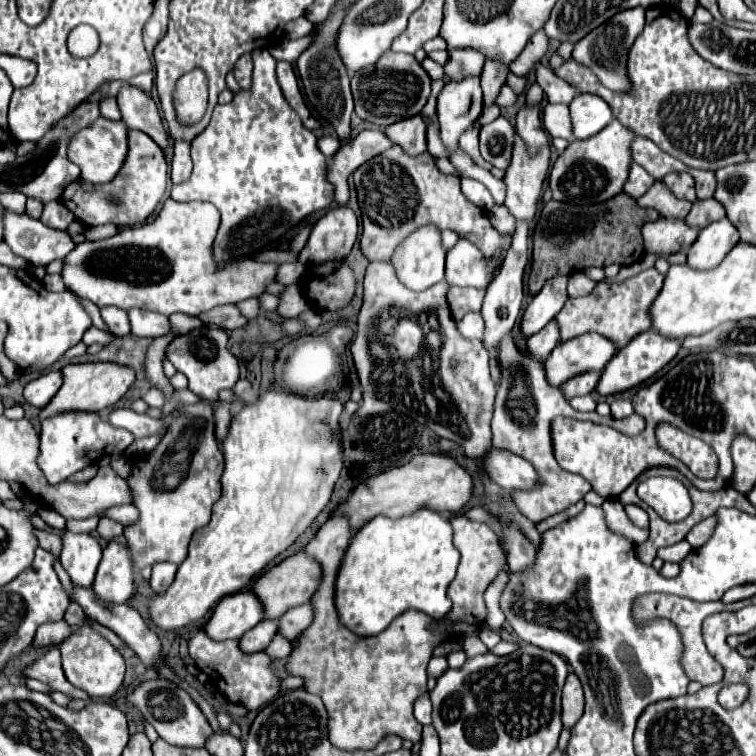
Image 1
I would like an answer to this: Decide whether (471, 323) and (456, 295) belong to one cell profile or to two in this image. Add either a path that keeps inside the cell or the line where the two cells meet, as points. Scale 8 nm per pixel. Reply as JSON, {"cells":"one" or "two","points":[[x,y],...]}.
{"cells":"two","points":[[455,321],[460,321],[466,314],[469,314],[470,312],[481,312]]}

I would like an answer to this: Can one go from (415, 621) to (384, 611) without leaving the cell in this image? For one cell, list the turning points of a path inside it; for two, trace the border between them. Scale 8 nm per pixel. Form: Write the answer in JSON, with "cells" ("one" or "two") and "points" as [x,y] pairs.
{"cells":"two","points":[[350,630],[361,637],[377,636],[390,625],[394,618],[403,614],[406,610],[423,612],[435,621]]}

